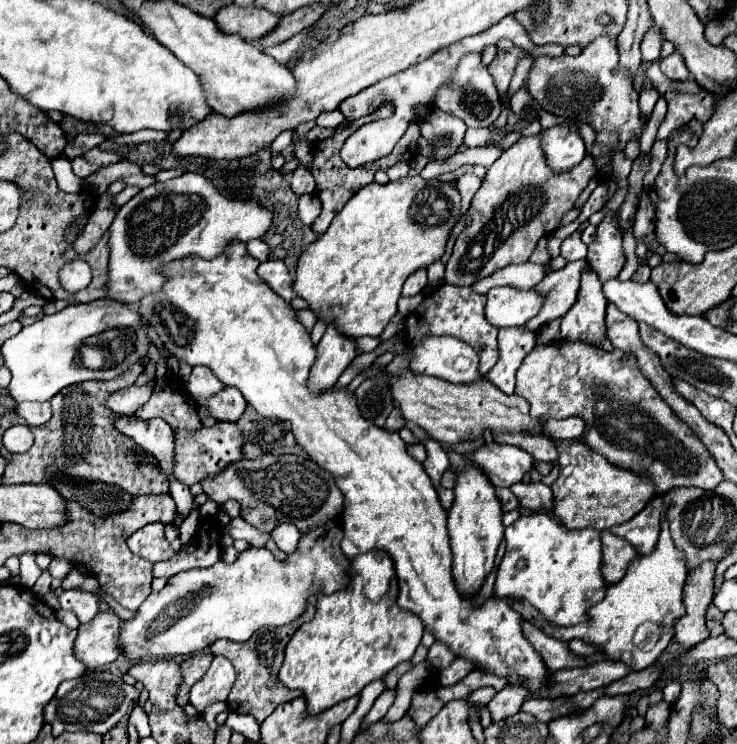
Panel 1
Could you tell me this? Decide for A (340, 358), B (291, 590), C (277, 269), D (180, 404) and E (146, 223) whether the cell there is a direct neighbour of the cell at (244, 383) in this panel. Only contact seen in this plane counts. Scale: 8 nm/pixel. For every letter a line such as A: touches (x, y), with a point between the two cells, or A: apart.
A: touches (308, 376)
B: touches (340, 541)
C: touches (269, 285)
D: apart
E: touches (182, 258)

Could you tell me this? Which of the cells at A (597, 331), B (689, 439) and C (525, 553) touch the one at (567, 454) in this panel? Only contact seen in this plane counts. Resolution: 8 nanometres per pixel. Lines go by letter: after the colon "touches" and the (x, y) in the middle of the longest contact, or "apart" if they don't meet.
A: apart
B: touches (618, 466)
C: touches (580, 528)

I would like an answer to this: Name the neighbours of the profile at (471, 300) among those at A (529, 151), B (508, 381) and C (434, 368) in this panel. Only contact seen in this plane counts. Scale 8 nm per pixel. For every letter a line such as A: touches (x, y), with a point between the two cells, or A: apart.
A: touches (457, 284)
B: touches (496, 356)
C: touches (463, 342)

